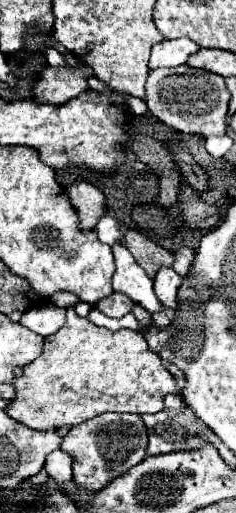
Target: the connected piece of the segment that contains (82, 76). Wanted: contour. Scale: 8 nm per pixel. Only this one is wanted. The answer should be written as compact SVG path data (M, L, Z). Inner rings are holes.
M75 56L77 64L71 64L65 58L65 66L45 66L41 78L33 86L33 100L43 104L65 104L85 90L89 90L87 80L93 76L93 70L83 62L81 56Z

